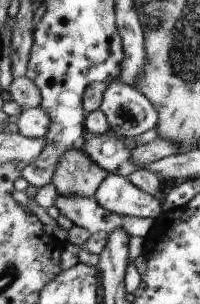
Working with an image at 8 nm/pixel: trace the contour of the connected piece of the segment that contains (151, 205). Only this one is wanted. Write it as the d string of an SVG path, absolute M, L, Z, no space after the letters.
M111 173L103 181L96 199L105 209L133 217L154 218L165 212L164 204L141 191L129 178Z

